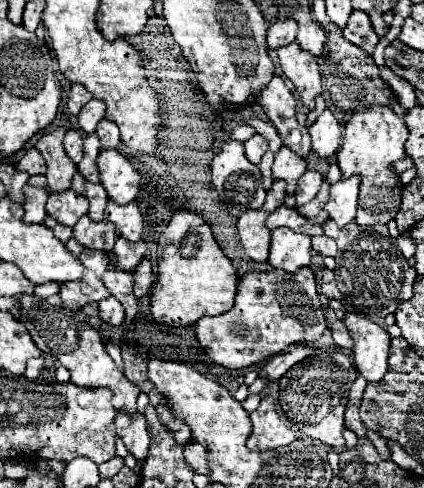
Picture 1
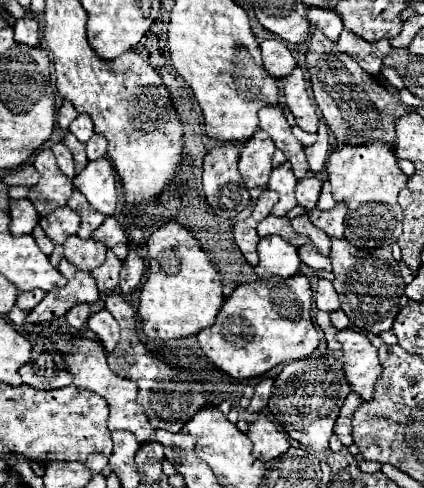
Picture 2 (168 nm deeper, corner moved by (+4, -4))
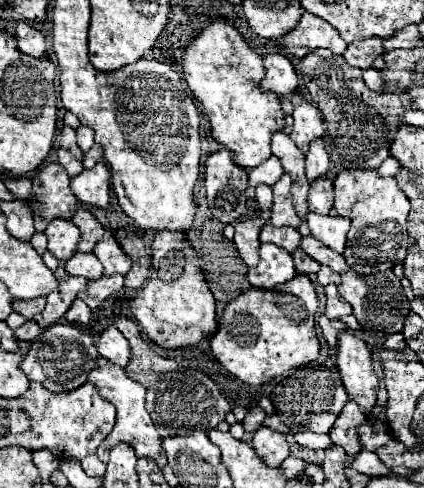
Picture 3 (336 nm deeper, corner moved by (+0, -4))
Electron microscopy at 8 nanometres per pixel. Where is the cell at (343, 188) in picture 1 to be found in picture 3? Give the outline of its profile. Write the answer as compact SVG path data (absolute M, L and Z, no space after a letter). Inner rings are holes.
M310 212L308 216L308 226L312 236L316 236L318 240L322 240L322 244L330 246L336 252L344 252L346 246L346 234L350 228L350 220L348 218L332 218L332 216L322 216L316 212Z

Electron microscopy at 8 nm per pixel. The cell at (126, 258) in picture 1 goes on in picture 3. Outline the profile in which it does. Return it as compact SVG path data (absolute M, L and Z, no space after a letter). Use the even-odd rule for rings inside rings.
M116 274L116 276L102 276L98 280L90 280L88 288L84 292L80 292L78 298L82 298L92 310L104 302L110 294L118 292L124 286L124 276Z

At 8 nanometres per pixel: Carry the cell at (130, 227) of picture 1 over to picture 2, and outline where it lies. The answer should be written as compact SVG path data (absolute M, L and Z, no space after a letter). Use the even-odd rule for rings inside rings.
M110 216L104 220L104 224L100 228L94 230L92 240L100 240L106 244L106 248L110 248L122 262L126 260L126 252L128 252L128 236L122 230L122 226Z

